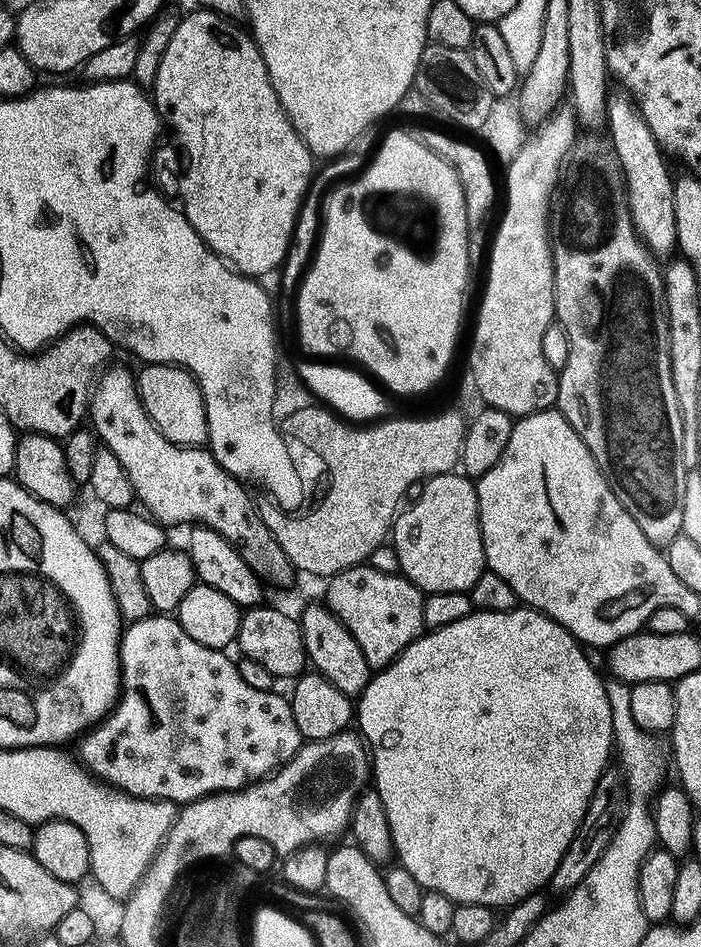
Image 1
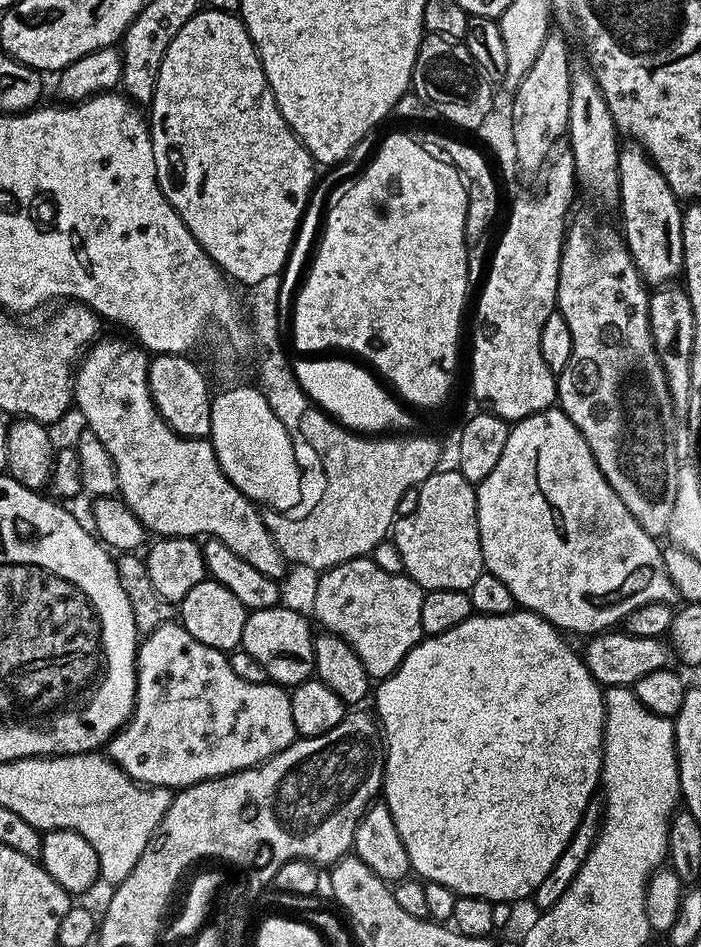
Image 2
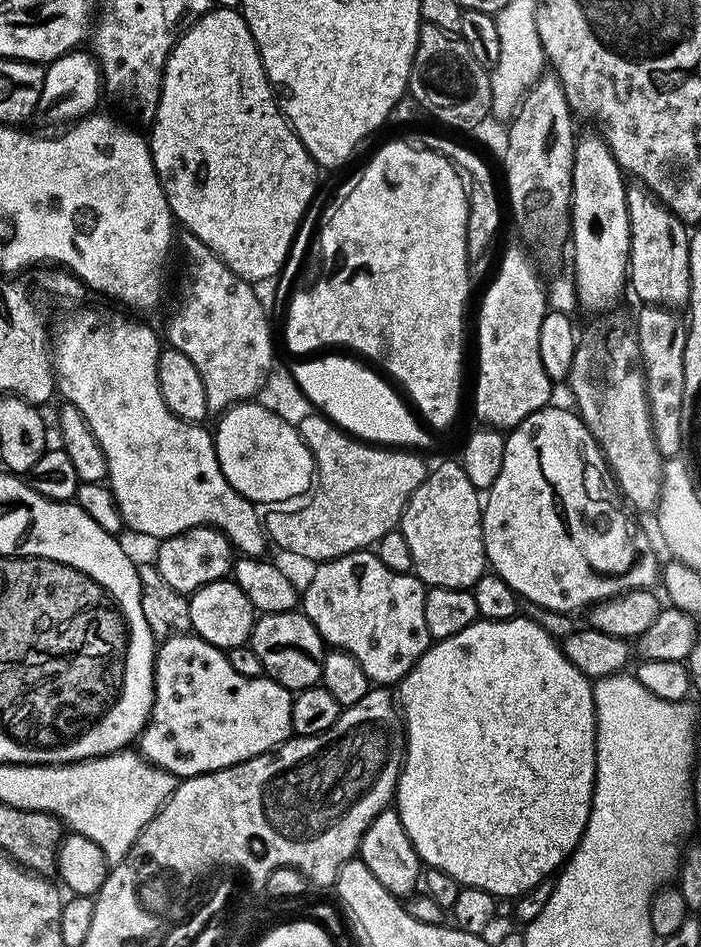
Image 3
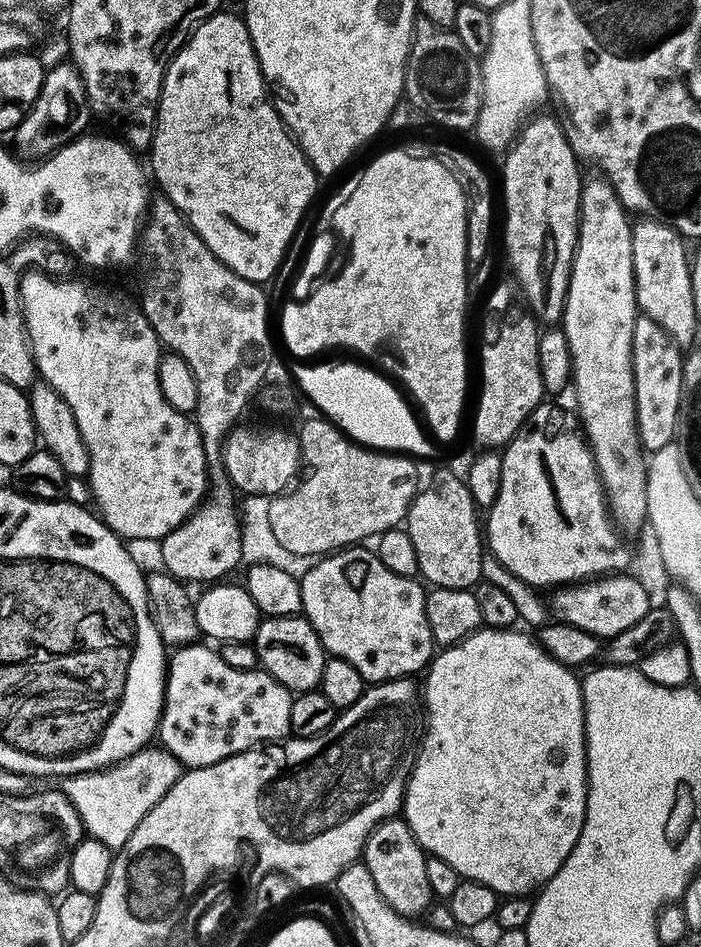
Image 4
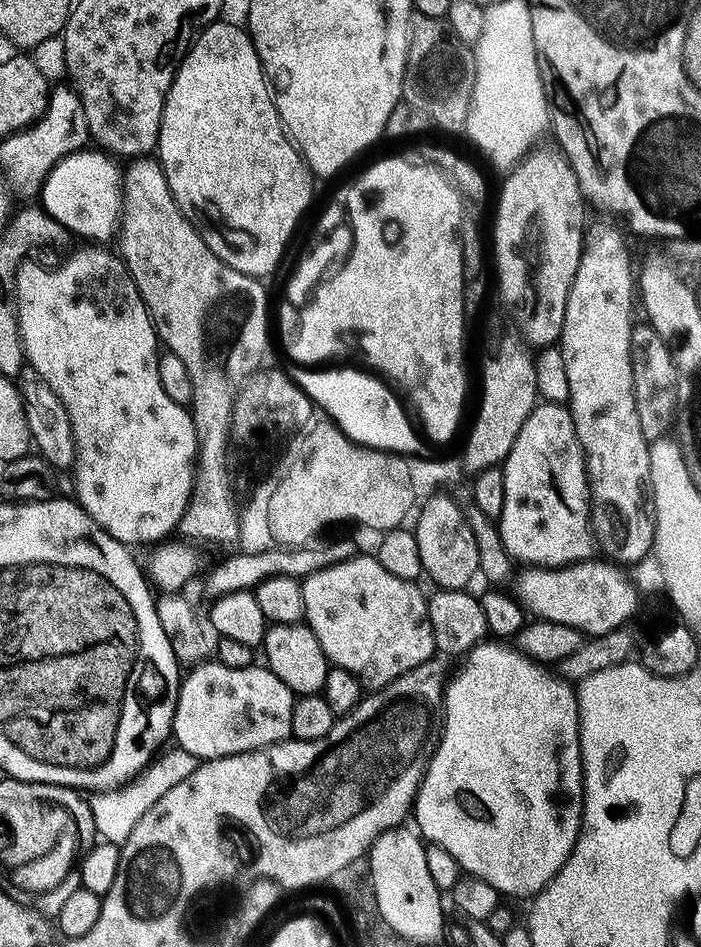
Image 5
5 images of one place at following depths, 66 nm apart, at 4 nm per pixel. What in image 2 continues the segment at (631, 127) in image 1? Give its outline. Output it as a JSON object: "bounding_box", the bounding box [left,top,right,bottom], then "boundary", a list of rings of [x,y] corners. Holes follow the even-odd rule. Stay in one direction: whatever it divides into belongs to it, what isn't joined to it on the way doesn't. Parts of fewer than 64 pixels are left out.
{"bounding_box":[619,142,684,288],"boundary":[[[635,142],[625,143],[619,154],[619,184],[620,198],[619,205],[622,206],[622,216],[624,218],[624,232],[622,231],[625,247],[632,254],[635,266],[639,269],[645,283],[657,288],[671,283],[672,278],[681,275],[684,266],[684,239],[682,238],[683,209],[679,200],[669,183],[657,170],[657,166],[648,157],[648,153]]]}

